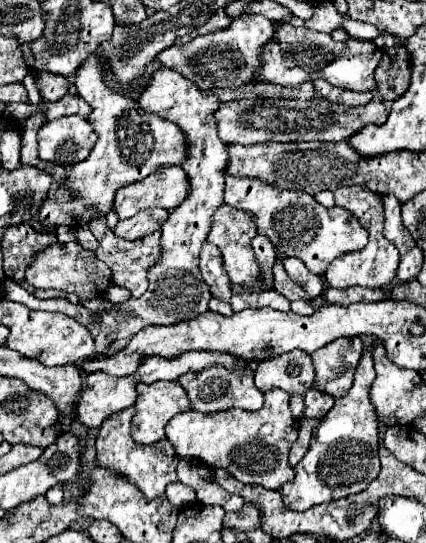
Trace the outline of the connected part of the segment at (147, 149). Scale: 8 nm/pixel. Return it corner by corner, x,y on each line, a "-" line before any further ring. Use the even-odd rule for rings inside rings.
91,55
83,61
83,65
77,71
75,87
77,93
93,109
89,115
89,123
93,125
99,139
85,161
71,165
67,181
53,193
53,197
45,197
43,203
39,205
39,223
43,227
73,225
73,219
77,223
80,221
86,224
90,218
85,213
93,207
97,209
99,215
102,213
107,215
113,205
115,191
119,187
141,181
161,165
181,165
187,155
185,137
175,123
161,119
159,115
145,113
133,97
107,89
97,55
-
119,125
121,125
121,141
117,137

